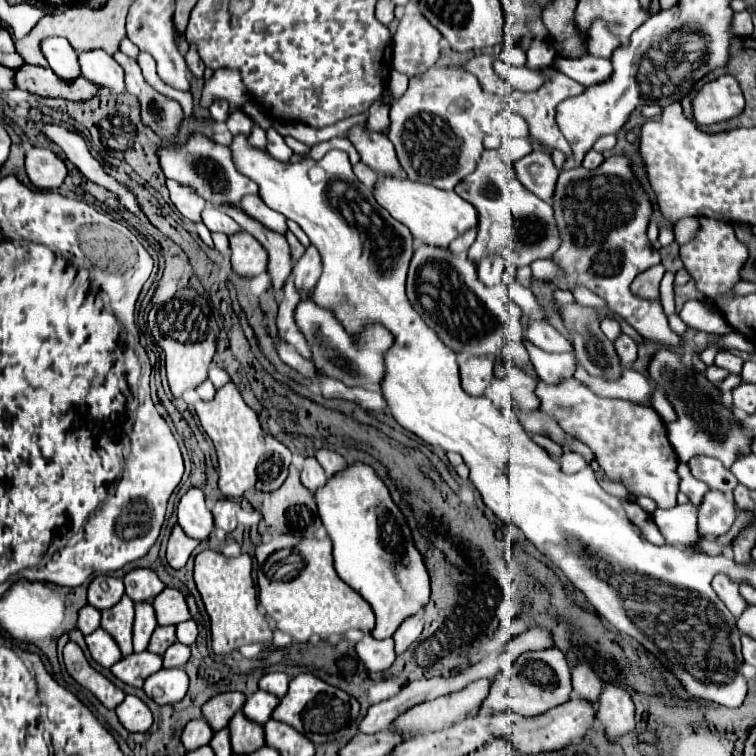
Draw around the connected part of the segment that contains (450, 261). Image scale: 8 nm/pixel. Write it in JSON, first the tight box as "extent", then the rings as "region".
{"extent":[406,246,516,356],"region":[[[418,246],[414,252],[414,258],[410,262],[408,282],[406,282],[408,300],[414,306],[414,310],[422,316],[422,320],[438,334],[438,338],[456,354],[468,354],[468,356],[488,356],[494,354],[492,346],[488,346],[488,338],[492,338],[504,324],[516,316],[514,304],[508,296],[506,286],[498,284],[488,288],[478,280],[476,266],[462,254],[452,254],[448,248],[436,248],[436,246]]]}

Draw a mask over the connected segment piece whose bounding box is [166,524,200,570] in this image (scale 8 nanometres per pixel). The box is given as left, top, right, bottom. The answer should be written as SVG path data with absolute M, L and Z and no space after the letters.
M176 524L176 526L172 528L172 534L170 534L170 540L168 540L168 550L166 550L166 560L168 560L168 564L170 564L174 570L182 568L182 566L186 564L186 560L190 558L192 550L194 550L198 544L200 544L198 540L188 538L188 536L184 534L184 530Z

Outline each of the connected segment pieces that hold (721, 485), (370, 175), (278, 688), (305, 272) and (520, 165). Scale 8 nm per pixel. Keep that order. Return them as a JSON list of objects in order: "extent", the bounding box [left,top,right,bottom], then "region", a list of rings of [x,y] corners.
[{"extent":[688,456,738,492],"region":[[[696,456],[688,462],[692,476],[696,480],[702,480],[704,484],[708,484],[712,490],[720,490],[720,492],[732,492],[738,486],[736,476],[722,466],[722,462],[714,460],[714,458],[706,458],[706,456]]]},{"extent":[354,162,378,190],"region":[[[358,162],[358,164],[354,166],[354,174],[358,176],[358,180],[360,180],[364,186],[370,186],[370,190],[374,190],[374,186],[376,186],[376,182],[378,182],[378,174],[374,174],[366,164]]]},{"extent":[258,672,290,698],"region":[[[272,672],[272,674],[264,674],[258,682],[260,690],[266,690],[278,698],[282,698],[288,692],[288,682],[290,678],[284,672]]]},{"extent":[292,246,322,292],"region":[[[308,246],[304,256],[294,264],[292,268],[292,278],[294,278],[294,284],[298,290],[304,290],[308,292],[310,288],[316,286],[318,278],[320,278],[320,272],[322,272],[322,258],[320,258],[320,252],[316,246]]]},{"extent":[516,148,560,204],"region":[[[540,148],[532,150],[528,156],[524,156],[516,162],[516,170],[518,170],[520,182],[530,192],[534,192],[544,202],[552,204],[554,186],[556,186],[556,180],[558,180],[560,172],[552,162],[550,152],[540,150]]]}]

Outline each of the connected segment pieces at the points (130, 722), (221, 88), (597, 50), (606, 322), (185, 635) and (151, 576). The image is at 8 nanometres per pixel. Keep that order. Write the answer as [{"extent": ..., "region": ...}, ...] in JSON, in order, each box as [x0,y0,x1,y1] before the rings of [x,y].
[{"extent":[116,696,152,732],"region":[[[126,696],[116,706],[118,720],[130,732],[146,732],[152,726],[152,712],[138,696]]]},{"extent":[200,70,250,112],"region":[[[216,70],[214,76],[204,84],[202,96],[200,96],[200,106],[210,108],[212,102],[216,100],[228,100],[230,102],[230,112],[234,112],[238,106],[250,100],[250,94],[246,86],[242,84],[242,78],[238,70]]]},{"extent":[588,19,618,58],"region":[[[600,19],[595,20],[588,34],[588,52],[592,56],[610,58],[610,54],[618,48],[618,40],[608,34],[604,22]]]},{"extent":[602,318,620,340],"region":[[[604,318],[602,320],[602,332],[610,338],[610,340],[616,340],[620,336],[620,324],[612,318]]]},{"extent":[176,618,198,644],"region":[[[190,618],[190,620],[186,620],[186,622],[182,622],[182,624],[178,624],[176,626],[178,630],[176,630],[176,636],[178,636],[178,640],[180,642],[184,642],[184,644],[194,644],[196,642],[196,636],[198,636],[198,624]]]},{"extent":[124,568,164,602],"region":[[[136,568],[124,576],[126,594],[134,602],[152,602],[164,590],[164,582],[150,568]]]}]

